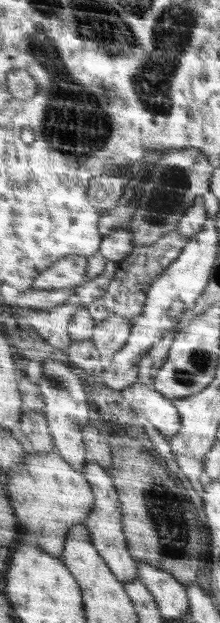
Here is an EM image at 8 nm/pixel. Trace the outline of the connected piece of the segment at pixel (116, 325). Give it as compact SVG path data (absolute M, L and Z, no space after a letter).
M120 315L110 316L110 318L102 320L100 324L96 324L92 342L96 344L98 352L102 356L112 356L114 352L118 352L128 340L131 325L131 319Z

